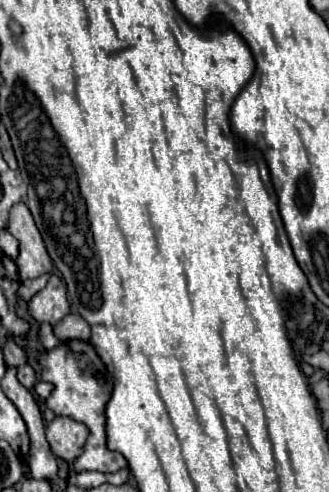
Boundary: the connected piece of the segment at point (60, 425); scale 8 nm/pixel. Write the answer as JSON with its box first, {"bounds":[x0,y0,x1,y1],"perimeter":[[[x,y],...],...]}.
{"bounds":[47,416,89,462],"perimeter":[[[57,416],[47,424],[47,442],[51,452],[65,462],[73,462],[81,454],[87,436],[89,428],[73,418]]]}

